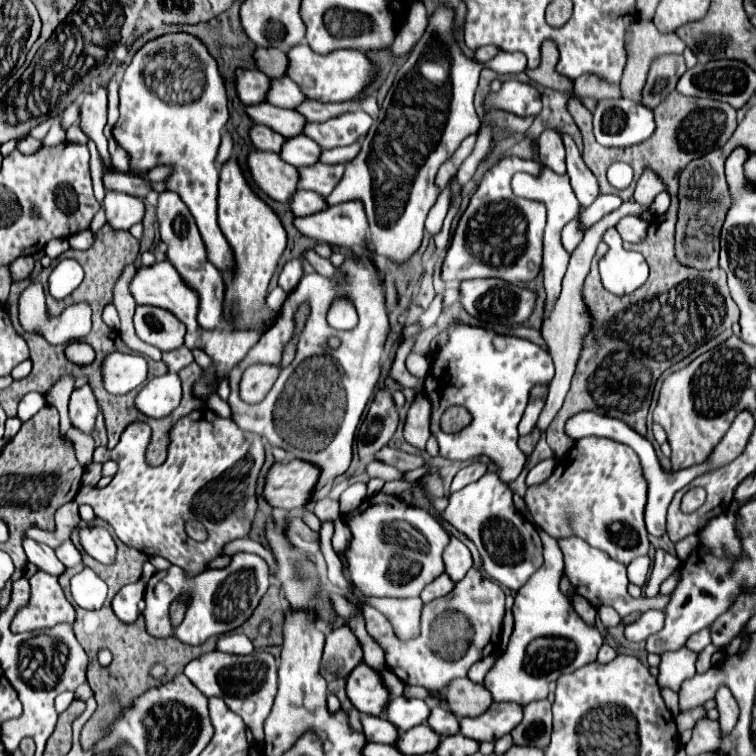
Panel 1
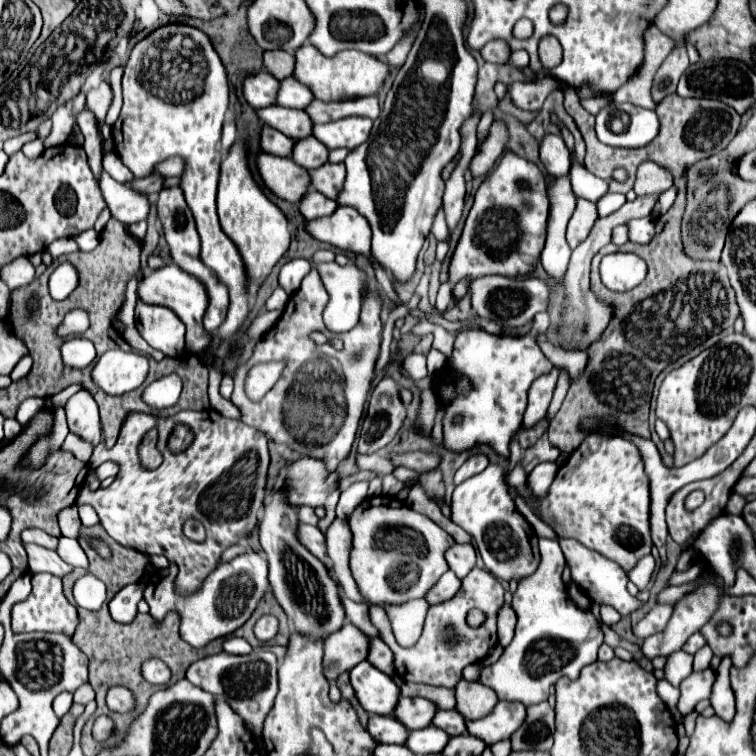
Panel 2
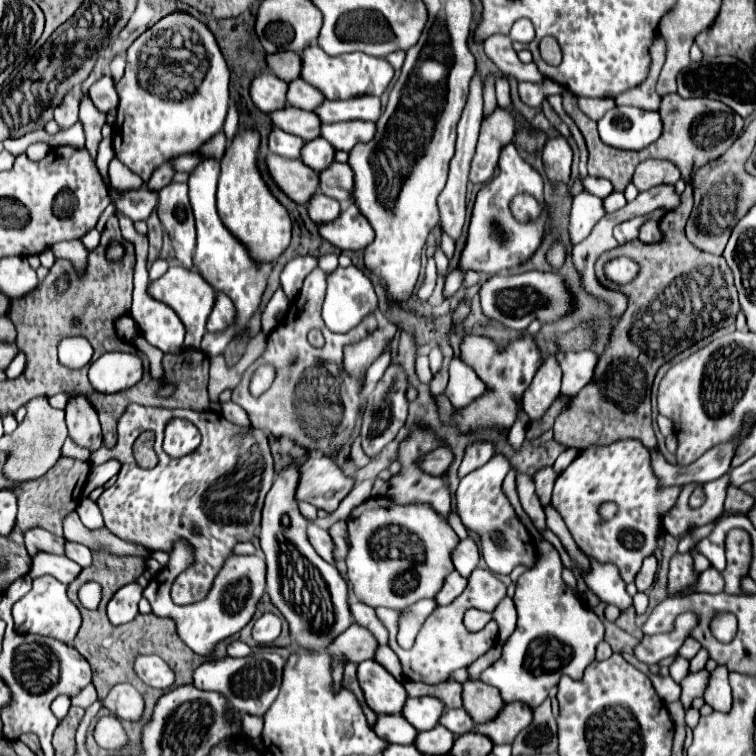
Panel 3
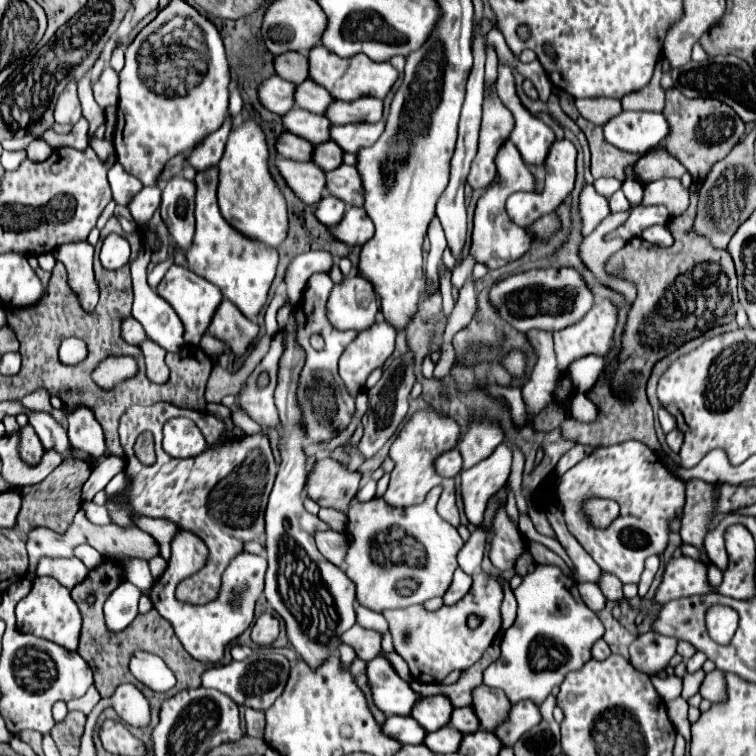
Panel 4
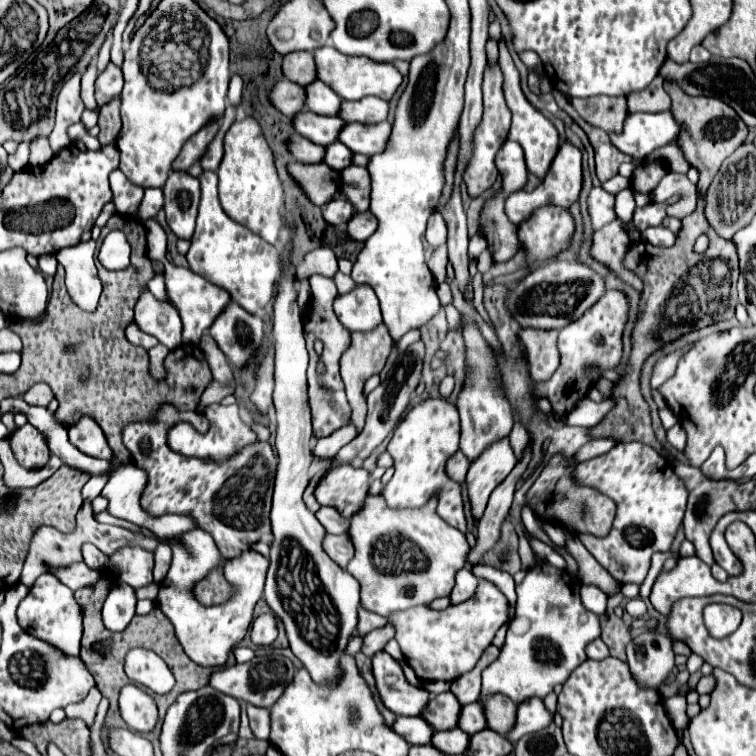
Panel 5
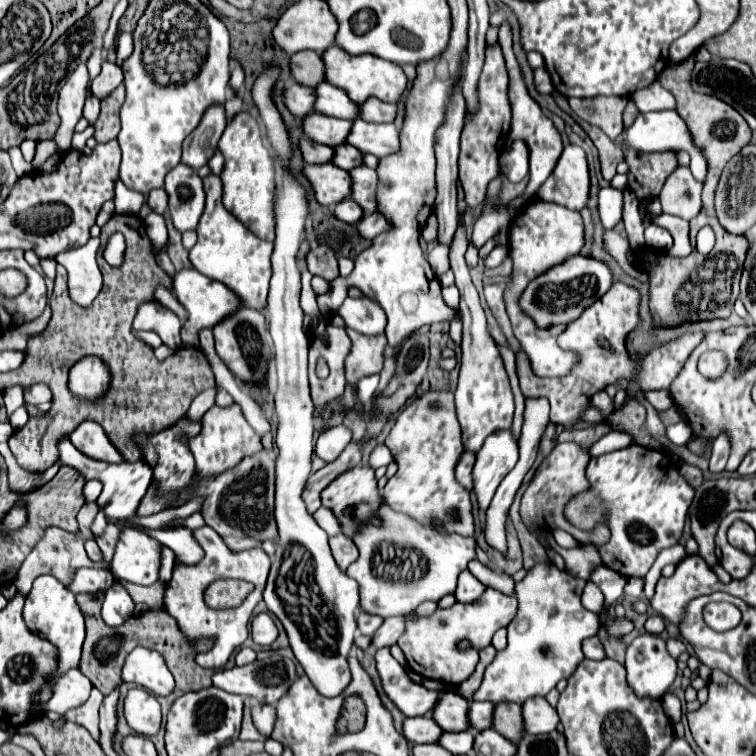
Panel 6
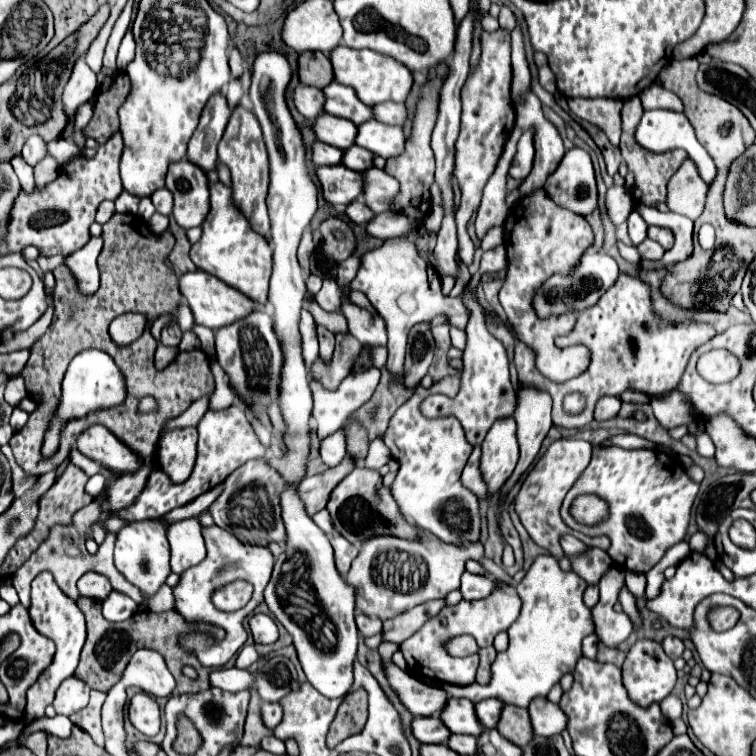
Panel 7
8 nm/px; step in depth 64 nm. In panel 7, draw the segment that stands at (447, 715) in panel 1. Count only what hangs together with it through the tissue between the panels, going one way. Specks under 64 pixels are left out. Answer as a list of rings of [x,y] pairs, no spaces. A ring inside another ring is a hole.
[[[488,698],[488,700],[482,700],[480,704],[476,704],[476,716],[486,728],[496,728],[502,708],[504,708],[502,700]]]

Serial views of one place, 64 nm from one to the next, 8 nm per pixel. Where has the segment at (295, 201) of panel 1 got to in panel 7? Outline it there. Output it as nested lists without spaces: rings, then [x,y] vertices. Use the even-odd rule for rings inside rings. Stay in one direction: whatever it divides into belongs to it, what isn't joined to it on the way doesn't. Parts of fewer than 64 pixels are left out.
[[[354,200],[352,204],[348,204],[346,214],[356,224],[368,224],[374,218],[374,212],[364,204],[364,200]]]

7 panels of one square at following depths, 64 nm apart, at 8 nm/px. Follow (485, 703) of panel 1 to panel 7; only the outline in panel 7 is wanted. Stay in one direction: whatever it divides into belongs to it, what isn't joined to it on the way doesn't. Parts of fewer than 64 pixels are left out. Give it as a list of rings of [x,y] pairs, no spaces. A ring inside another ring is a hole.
[[[510,704],[504,706],[500,722],[498,722],[498,732],[506,740],[524,748],[524,744],[532,742],[532,738],[534,738],[534,728],[532,728],[528,710],[516,708],[516,706],[510,706]]]

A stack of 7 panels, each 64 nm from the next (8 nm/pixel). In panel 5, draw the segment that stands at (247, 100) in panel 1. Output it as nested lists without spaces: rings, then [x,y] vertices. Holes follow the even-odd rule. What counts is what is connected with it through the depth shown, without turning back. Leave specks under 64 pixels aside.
[[[286,78],[280,80],[274,86],[270,98],[272,98],[272,104],[290,118],[298,116],[306,108],[306,92],[304,92],[304,88],[300,84],[294,84],[294,82],[286,80]]]

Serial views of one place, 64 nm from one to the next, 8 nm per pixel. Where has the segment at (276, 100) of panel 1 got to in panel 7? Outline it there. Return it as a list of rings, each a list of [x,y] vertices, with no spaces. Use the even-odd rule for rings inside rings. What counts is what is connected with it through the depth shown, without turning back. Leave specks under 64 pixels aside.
[[[332,82],[328,88],[324,88],[324,94],[326,94],[326,104],[324,104],[324,110],[328,114],[334,114],[334,116],[340,116],[340,118],[346,118],[346,120],[352,120],[356,126],[358,124],[364,124],[368,120],[374,120],[374,110],[372,106],[364,104],[354,88],[348,88],[344,84],[338,84],[338,82]]]

